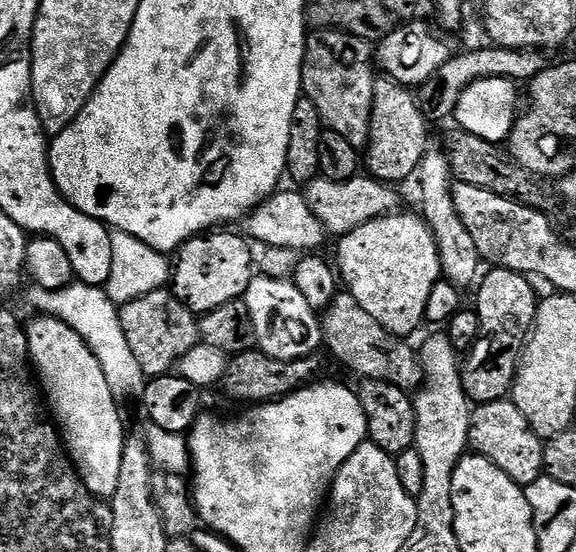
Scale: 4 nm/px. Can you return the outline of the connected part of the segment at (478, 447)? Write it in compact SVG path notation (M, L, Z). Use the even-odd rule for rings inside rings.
M511 399L491 401L476 405L472 410L472 422L468 432L468 448L477 457L490 459L518 486L534 483L534 479L545 476L544 441L530 427L526 415L518 411Z

